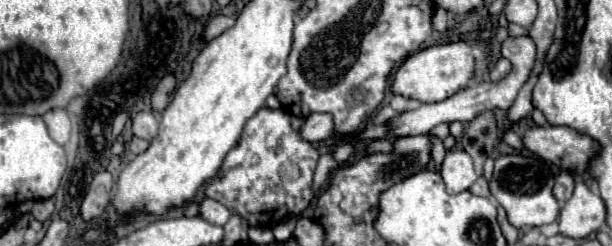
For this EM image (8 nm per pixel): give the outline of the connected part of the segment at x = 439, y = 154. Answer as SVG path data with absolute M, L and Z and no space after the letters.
M430 137L430 141L432 141L432 159L434 159L434 165L436 165L436 171L440 171L440 163L444 161L446 149L444 149L444 145L438 137Z

